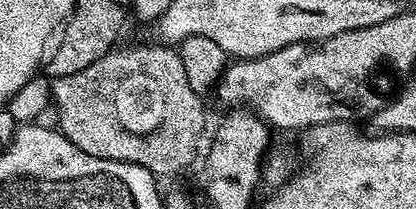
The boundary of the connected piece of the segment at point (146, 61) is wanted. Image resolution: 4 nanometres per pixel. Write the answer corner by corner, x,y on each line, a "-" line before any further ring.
157,44
124,49
116,47
75,75
53,80
51,98
54,112
58,115
59,132
78,150
93,158
132,163
141,170
148,169
158,175
176,173
193,161
206,127
203,100
189,86
177,50
170,45

